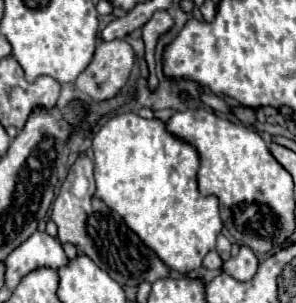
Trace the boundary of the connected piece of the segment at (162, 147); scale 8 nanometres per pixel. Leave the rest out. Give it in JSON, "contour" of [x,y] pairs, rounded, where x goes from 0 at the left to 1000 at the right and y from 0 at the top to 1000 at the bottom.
{"contour":[[[453,370],[399,376],[372,389],[318,449],[318,594],[324,594],[324,647],[372,680],[372,693],[399,700],[419,733],[574,878],[608,904],[635,904],[669,891],[696,832],[723,825],[730,779],[750,759],[750,719],[736,700],[736,660],[682,660],[662,607],[662,568],[676,548],[669,502],[628,475],[622,462],[581,449],[554,403],[514,389],[473,389]]]}

